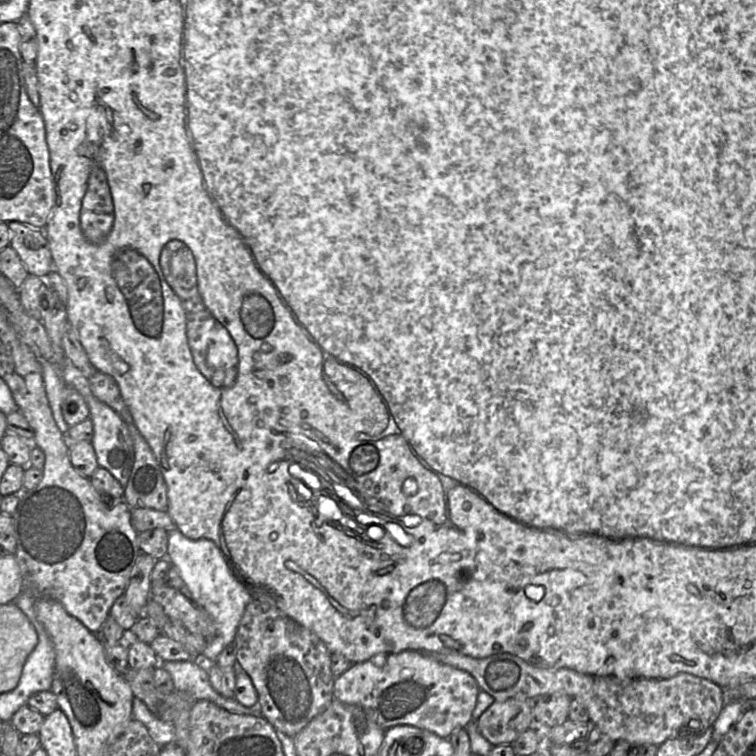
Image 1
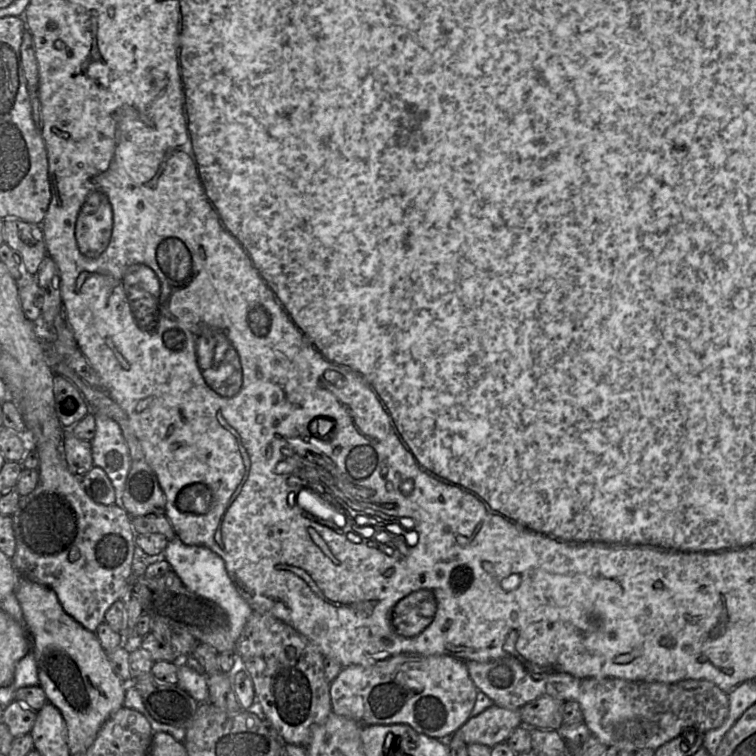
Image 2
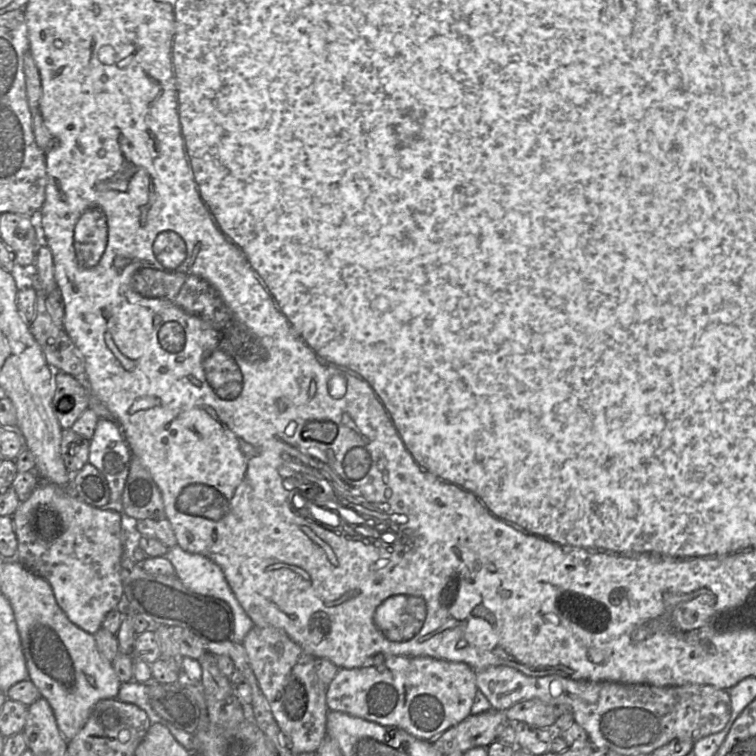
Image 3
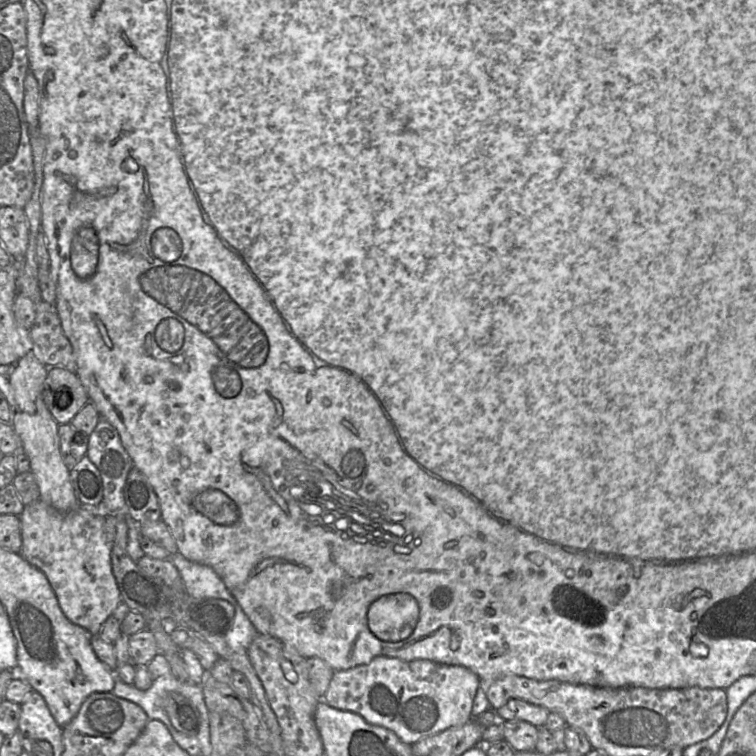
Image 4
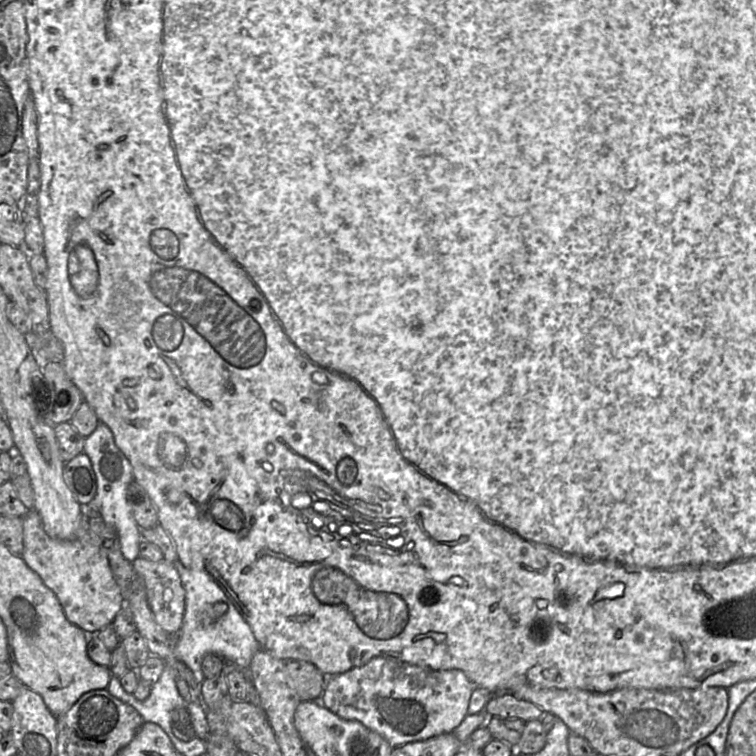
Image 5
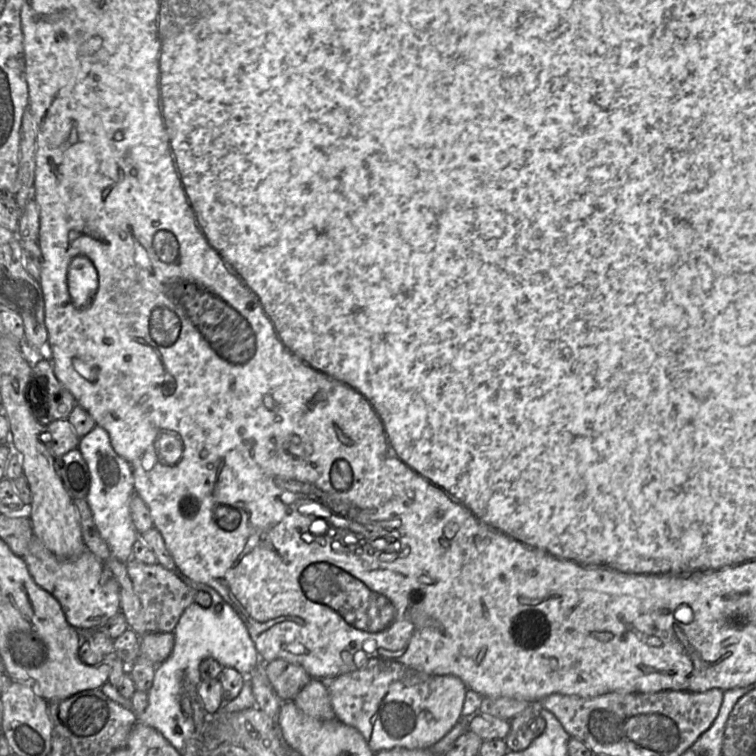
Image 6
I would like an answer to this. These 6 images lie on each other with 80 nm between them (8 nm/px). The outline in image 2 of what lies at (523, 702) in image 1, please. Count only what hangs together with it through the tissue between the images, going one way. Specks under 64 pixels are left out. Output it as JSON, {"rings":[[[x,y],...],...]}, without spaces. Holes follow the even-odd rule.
{"rings":[[[493,704],[476,716],[471,716],[452,736],[466,745],[478,743],[489,748],[504,743],[512,731],[522,725],[518,710]]]}

